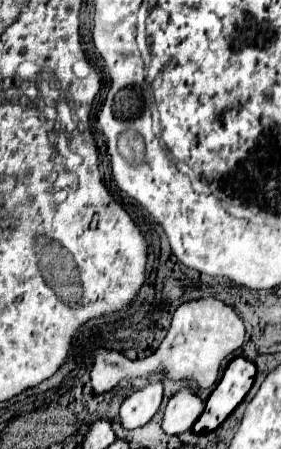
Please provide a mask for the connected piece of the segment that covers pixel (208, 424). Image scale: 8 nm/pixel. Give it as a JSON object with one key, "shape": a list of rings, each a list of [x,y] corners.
{"shape":[[[234,357],[228,363],[220,383],[214,387],[212,395],[208,397],[206,409],[194,423],[192,431],[204,433],[204,431],[216,429],[246,397],[246,393],[254,383],[254,375],[256,375],[256,365],[250,359]]]}

